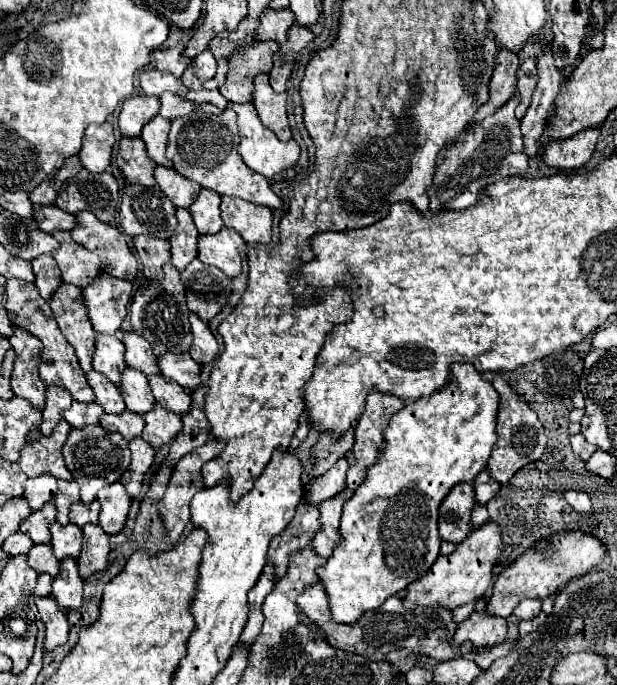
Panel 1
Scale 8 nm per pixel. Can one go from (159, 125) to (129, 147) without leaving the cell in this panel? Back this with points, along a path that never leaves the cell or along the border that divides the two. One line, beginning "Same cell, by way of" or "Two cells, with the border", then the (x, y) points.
Two cells, with the border (141, 135), (142, 140), (145, 142), (148, 156), (157, 165)

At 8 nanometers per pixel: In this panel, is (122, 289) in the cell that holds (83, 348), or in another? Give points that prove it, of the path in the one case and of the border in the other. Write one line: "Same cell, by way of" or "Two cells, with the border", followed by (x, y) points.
Two cells, with the border (82, 289), (84, 306), (87, 310), (90, 324), (92, 325), (92, 328), (95, 330), (95, 333)

